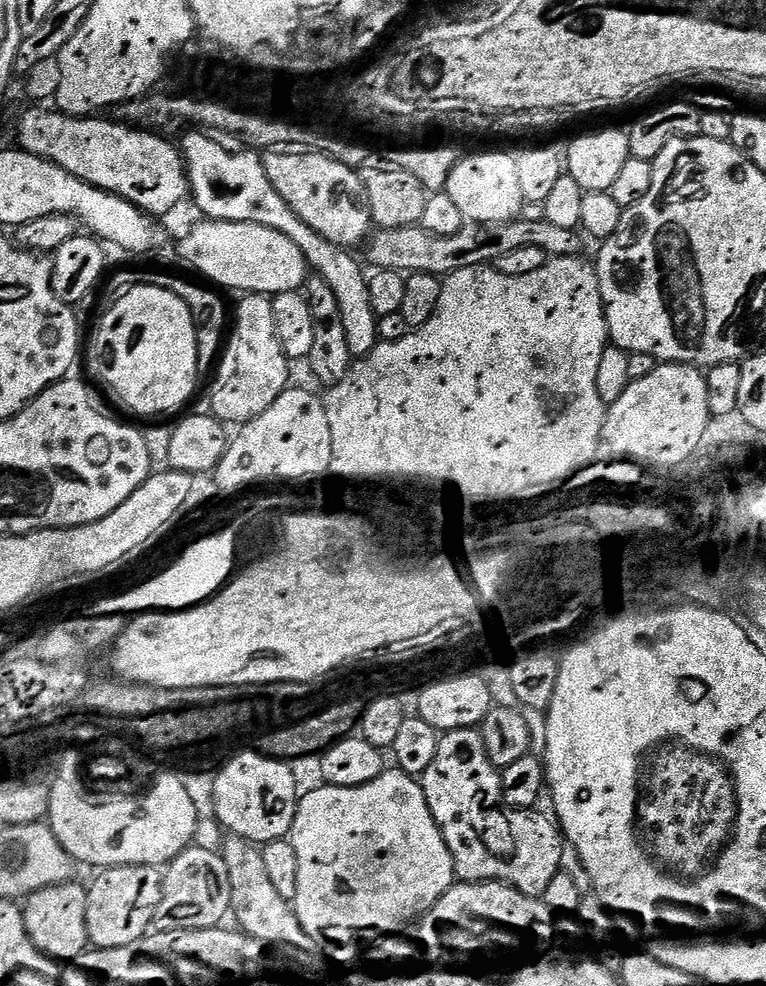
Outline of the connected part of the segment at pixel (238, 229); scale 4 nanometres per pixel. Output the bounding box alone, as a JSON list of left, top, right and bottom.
[180,218,310,298]

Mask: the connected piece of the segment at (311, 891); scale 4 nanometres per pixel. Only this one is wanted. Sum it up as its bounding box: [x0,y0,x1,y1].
[290,770,457,964]

